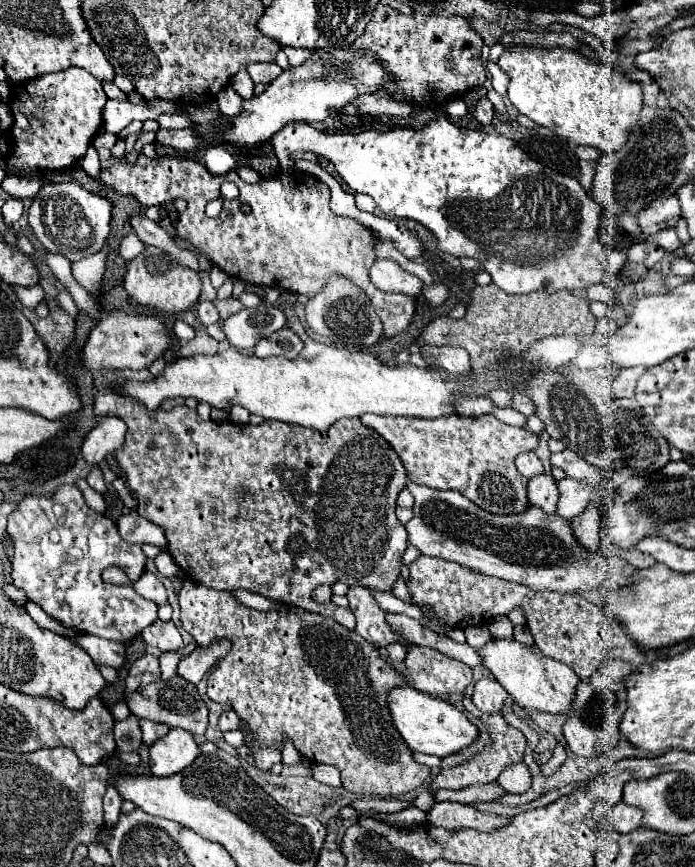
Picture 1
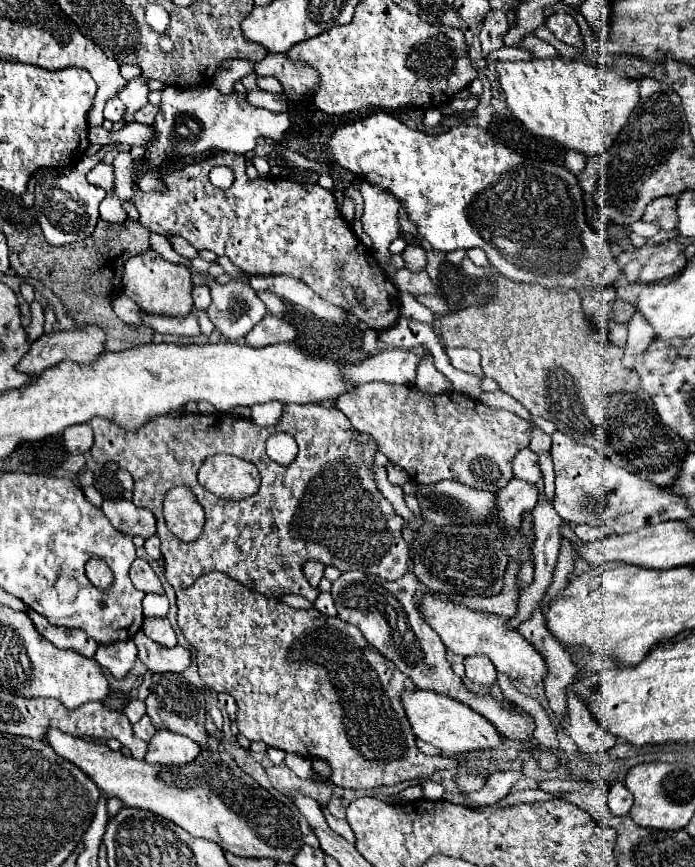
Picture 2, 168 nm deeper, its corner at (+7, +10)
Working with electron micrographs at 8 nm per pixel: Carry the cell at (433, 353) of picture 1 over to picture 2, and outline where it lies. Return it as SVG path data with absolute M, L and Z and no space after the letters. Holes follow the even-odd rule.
M446 348L446 354L454 368L474 374L478 378L484 378L484 372L480 366L480 354L474 352L472 348Z

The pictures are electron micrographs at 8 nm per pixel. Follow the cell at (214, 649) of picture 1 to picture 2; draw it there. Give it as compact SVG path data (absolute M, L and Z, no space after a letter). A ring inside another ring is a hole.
M138 632L134 636L138 646L138 658L150 672L184 672L190 666L190 650L182 646L166 648L152 642L148 636Z

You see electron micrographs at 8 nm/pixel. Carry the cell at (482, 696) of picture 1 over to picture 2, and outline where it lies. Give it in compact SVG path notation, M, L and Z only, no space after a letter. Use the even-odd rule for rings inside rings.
M468 656L464 658L466 678L476 688L488 688L496 680L496 668L486 656Z

